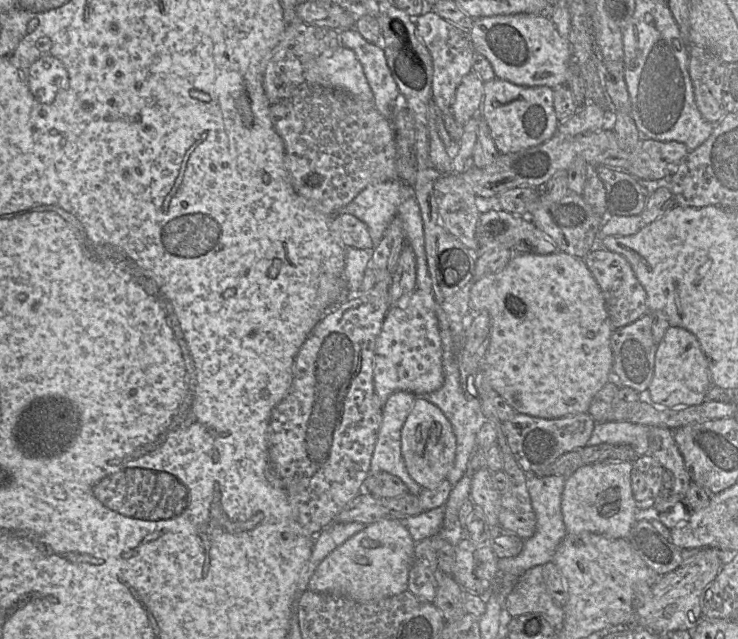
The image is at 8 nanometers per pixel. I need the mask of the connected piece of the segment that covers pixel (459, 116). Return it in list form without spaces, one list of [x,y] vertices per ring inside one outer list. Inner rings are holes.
[[[473,71],[465,75],[456,89],[451,105],[455,120],[461,125],[481,114],[484,81]]]

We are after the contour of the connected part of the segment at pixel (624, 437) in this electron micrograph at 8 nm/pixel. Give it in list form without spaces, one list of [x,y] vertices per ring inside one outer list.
[[[606,421],[596,423],[586,446],[603,443],[612,445],[629,445],[636,454],[648,454],[649,426],[628,421]]]

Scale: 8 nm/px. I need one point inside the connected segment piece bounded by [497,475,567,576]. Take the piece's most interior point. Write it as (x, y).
(545, 492)

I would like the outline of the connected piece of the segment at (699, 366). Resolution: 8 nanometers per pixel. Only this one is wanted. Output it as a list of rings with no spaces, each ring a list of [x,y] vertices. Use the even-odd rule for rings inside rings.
[[[670,326],[655,351],[653,377],[648,387],[652,403],[668,408],[699,405],[706,401],[712,385],[708,360],[697,338],[684,328]]]

